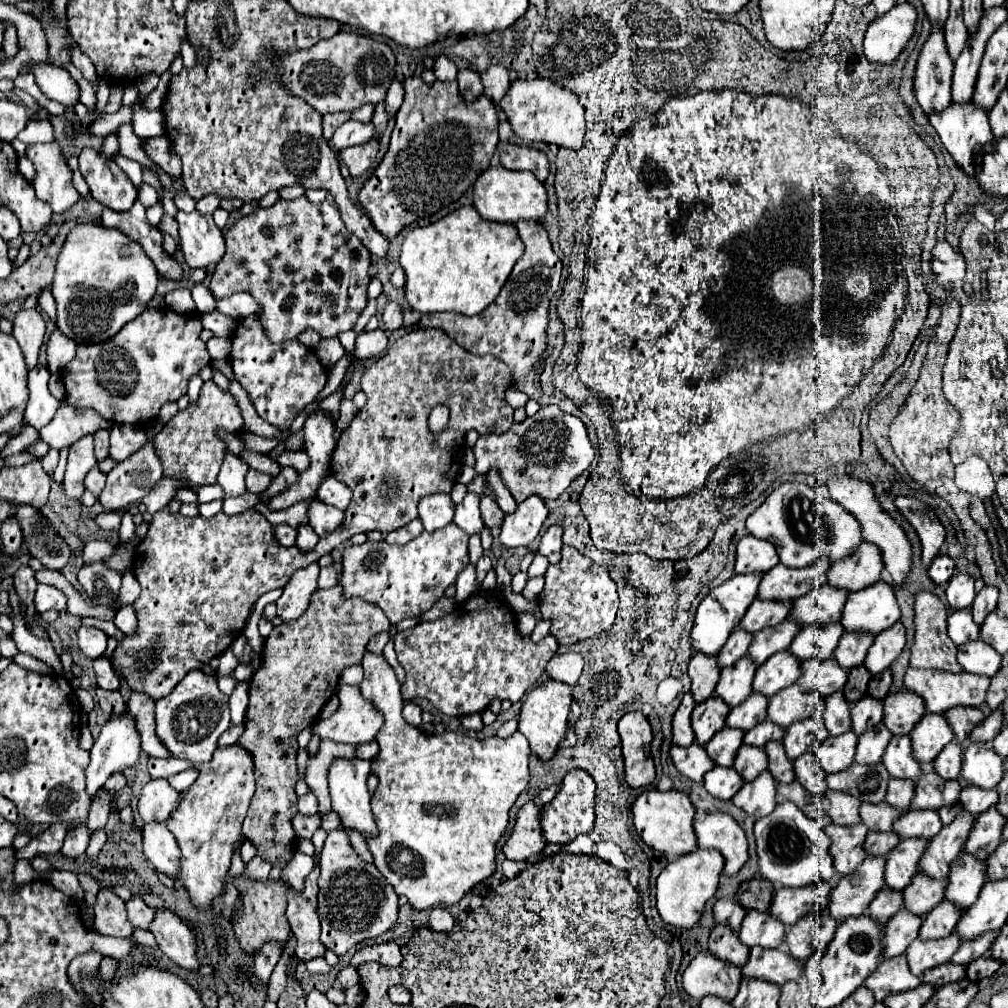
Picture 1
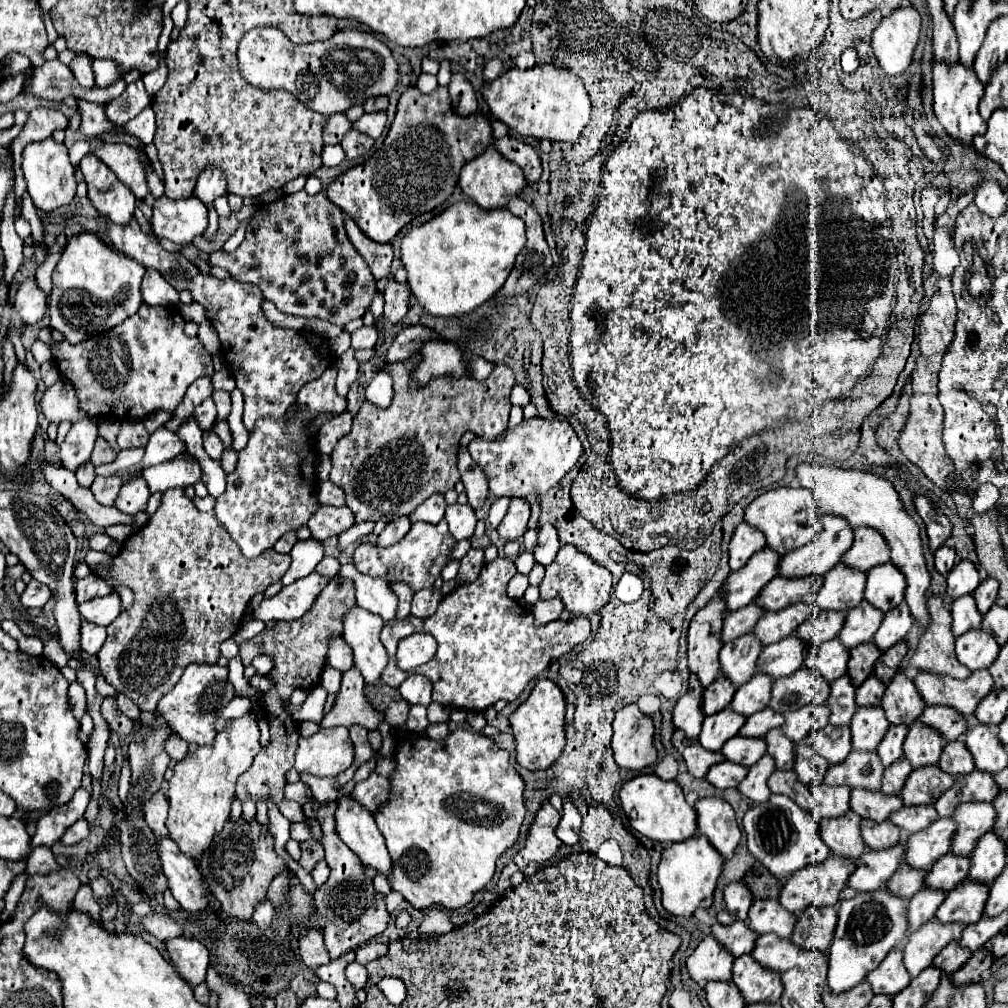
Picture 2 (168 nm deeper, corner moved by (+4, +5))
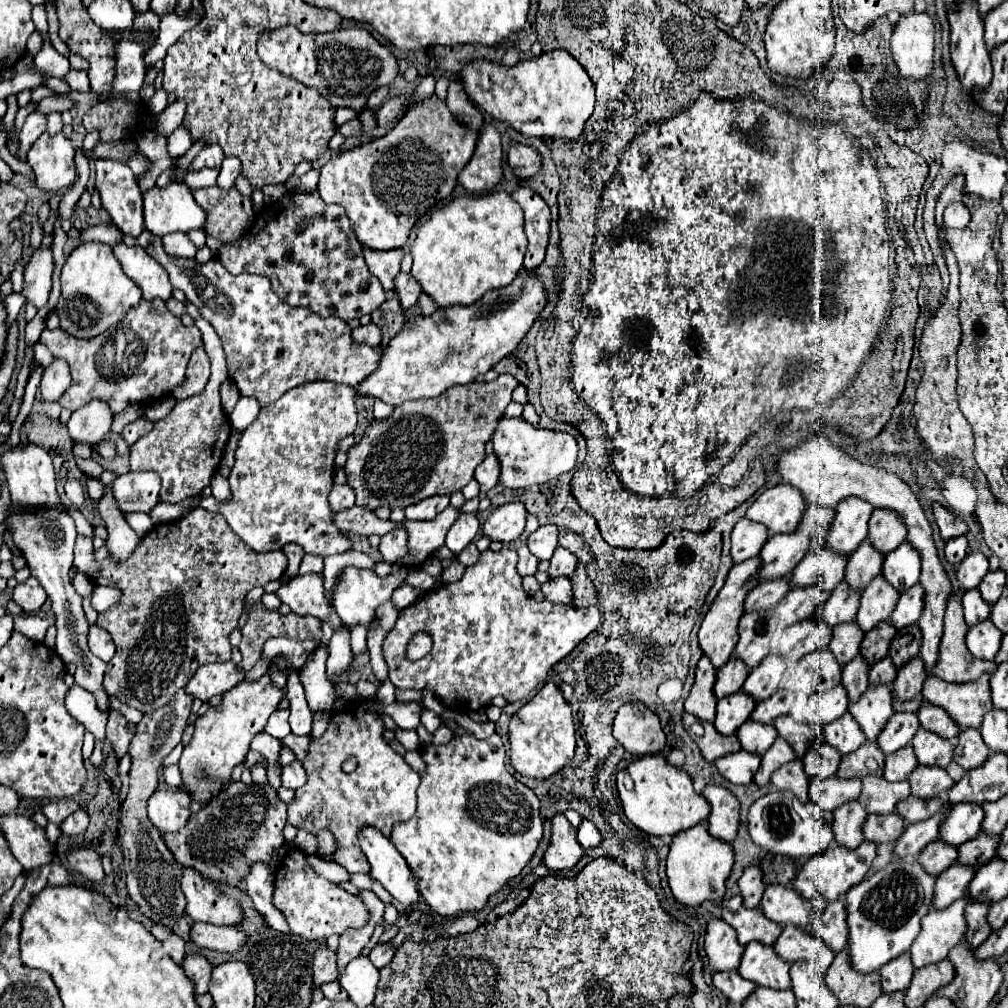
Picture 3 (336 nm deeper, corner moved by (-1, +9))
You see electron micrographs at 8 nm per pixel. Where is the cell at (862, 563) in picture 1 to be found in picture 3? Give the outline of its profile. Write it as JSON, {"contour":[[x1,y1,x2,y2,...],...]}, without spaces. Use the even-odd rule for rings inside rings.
{"contour":[[883,508,873,510,867,540,873,544,875,550,879,550,883,556,893,552,905,540,905,534,905,526,895,512]]}

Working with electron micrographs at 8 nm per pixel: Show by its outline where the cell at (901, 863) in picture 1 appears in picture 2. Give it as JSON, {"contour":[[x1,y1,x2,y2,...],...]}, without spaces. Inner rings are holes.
{"contour":[[938,818,926,830,908,836,906,844,906,864,914,868,928,868,938,858,950,852,950,840,956,832,952,818]]}

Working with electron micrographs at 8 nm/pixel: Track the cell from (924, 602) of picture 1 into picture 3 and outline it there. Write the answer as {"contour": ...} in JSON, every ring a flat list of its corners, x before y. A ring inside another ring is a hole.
{"contour":[[949,596,943,638,939,646,939,662,935,664,935,670,931,670,933,676,939,676,947,682,971,682,985,672,993,674,997,670,995,662,985,662,971,656,965,646,967,630,969,628,965,624,961,604,953,596]]}

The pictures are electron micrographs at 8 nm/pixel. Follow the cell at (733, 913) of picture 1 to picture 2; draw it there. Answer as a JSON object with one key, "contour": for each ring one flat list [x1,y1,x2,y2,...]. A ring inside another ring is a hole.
{"contour":[[732,882,730,886,724,888,724,900,726,900,726,910,730,910,730,914,734,914,740,920,746,920,754,898,744,882]]}

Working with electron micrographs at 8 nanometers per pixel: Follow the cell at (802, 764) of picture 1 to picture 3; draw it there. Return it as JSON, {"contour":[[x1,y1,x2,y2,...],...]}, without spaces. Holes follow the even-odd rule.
{"contour":[[817,742,803,758,805,772,809,778,829,778,835,774,841,762,841,754,827,742]]}

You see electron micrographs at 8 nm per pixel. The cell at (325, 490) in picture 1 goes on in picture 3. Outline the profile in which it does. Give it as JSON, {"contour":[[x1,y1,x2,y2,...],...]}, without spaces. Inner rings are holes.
{"contour":[[335,484,331,488,331,494,329,494,329,504,331,504,331,510,333,512,339,512,339,510,345,510,345,508,351,508,355,504,355,492,351,490,351,486,343,484]]}

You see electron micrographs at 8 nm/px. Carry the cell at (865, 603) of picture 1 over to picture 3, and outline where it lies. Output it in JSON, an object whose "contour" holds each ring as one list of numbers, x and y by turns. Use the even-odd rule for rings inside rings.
{"contour":[[903,542,897,550,885,556,883,562,883,578,895,586,895,590,909,590,919,582,919,570,921,570,921,560,919,554]]}

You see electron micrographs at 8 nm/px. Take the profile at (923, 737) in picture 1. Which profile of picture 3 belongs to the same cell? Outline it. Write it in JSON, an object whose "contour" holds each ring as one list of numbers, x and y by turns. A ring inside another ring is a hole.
{"contour":[[919,728,911,742,913,742,915,756,917,756,919,764,931,764,931,766,947,768,947,764,953,760,951,742,941,738,939,734,931,734,929,730]]}

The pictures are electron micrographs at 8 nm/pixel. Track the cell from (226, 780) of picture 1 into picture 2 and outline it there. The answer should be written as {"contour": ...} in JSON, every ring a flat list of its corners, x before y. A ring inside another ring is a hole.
{"contour":[[252,714,234,718,222,732,216,734,212,744,198,746,192,754,180,760,174,766,174,776,168,780,168,832,178,848,192,856,200,854,210,846,214,834,222,830,230,818,230,804,234,798,234,786,242,772,246,772,254,760,254,754,260,750,260,730]]}

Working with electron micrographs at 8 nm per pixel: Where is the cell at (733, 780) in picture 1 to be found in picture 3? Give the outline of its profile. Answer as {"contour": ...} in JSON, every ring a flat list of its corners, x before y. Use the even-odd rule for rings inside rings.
{"contour":[[745,750,727,754,719,760,715,760,719,774,733,784,749,784,755,776,759,764,761,764,761,758,757,754,749,754]]}

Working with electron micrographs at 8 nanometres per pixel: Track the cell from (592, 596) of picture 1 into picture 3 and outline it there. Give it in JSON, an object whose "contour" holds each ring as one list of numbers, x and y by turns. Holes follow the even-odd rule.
{"contour":[[557,546,553,558,551,558,551,566,549,566,549,578,559,578,559,576,567,576,571,578,573,572,577,570,577,556,573,552,569,552,563,546]]}

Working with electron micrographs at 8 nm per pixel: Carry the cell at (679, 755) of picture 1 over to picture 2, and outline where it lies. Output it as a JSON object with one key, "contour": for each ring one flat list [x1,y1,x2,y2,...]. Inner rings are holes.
{"contour":[[676,730,674,732,672,744,684,756,686,766,688,766,688,772,692,776,696,776,696,778,704,778,706,772,710,770,710,766,726,760,720,752,710,752,710,750,702,748,702,744,698,740,688,740,682,730]]}

